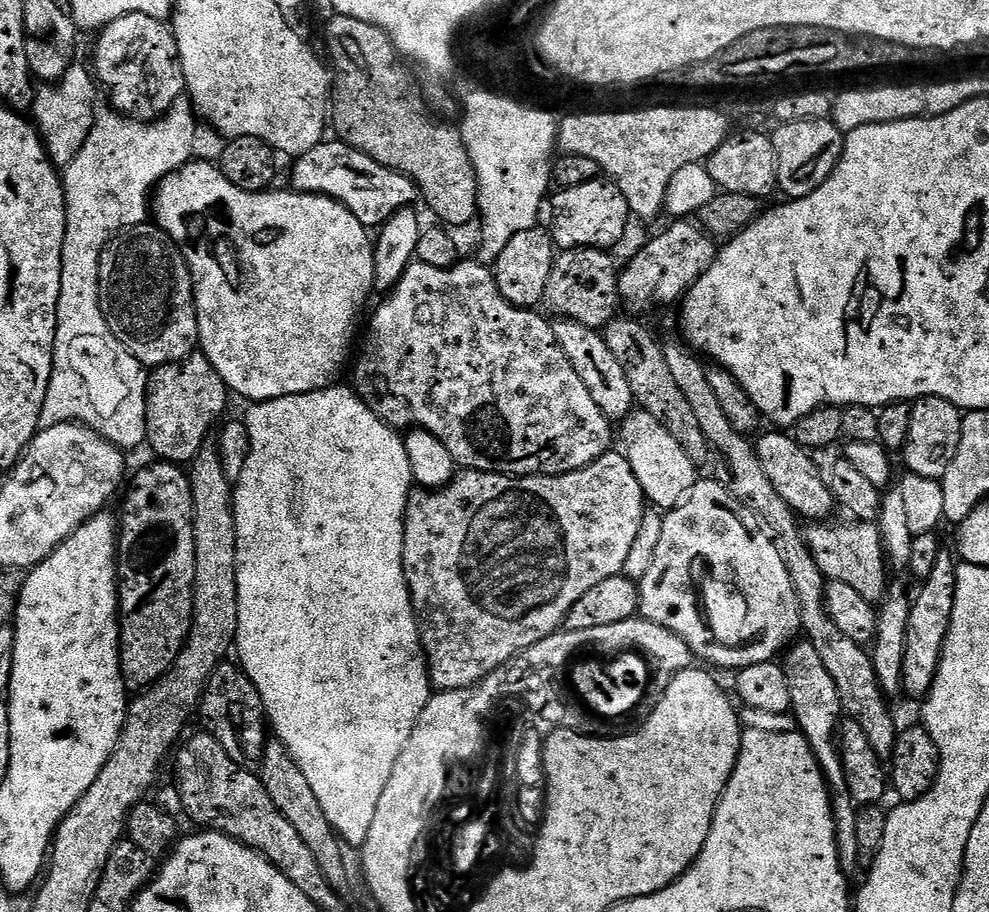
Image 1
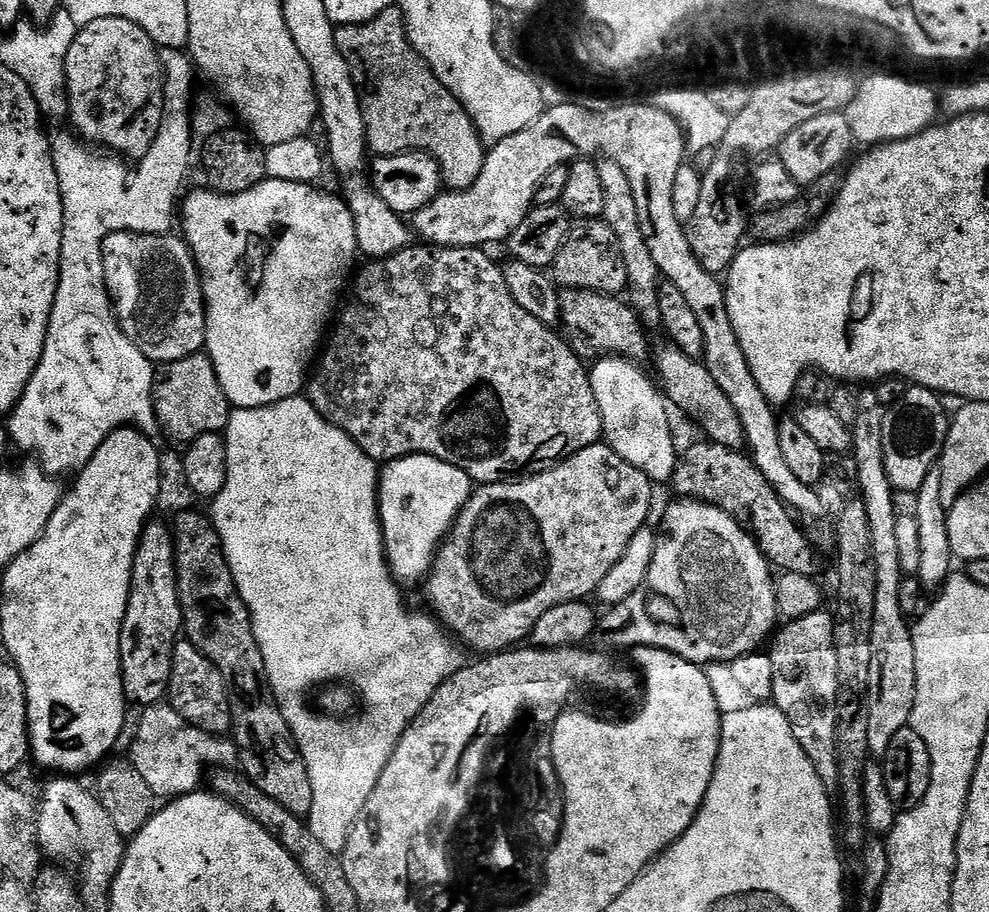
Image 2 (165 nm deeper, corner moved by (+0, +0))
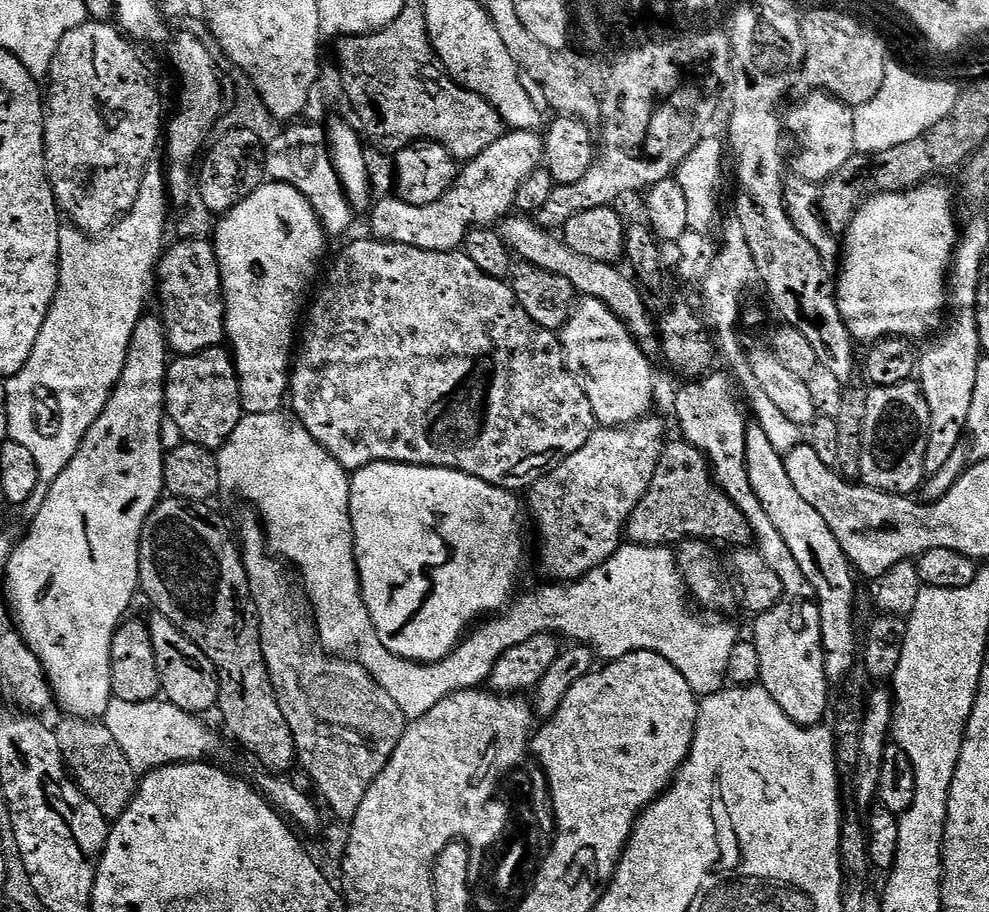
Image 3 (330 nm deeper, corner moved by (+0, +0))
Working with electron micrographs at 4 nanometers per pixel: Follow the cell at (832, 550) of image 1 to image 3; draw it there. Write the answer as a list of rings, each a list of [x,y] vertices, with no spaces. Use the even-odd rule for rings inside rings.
[[[683,438],[665,443],[658,470],[650,478],[650,490],[630,514],[626,536],[634,544],[672,546],[685,540],[721,540],[731,546],[744,546],[753,539],[748,519],[716,484],[708,457]]]

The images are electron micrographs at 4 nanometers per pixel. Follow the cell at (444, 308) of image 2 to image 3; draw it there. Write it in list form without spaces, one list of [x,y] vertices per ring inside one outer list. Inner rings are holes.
[[[356,240],[341,250],[340,257],[333,262],[328,272],[324,289],[317,294],[310,308],[311,304],[306,312],[308,325],[305,328],[303,325],[302,339],[290,372],[290,408],[292,404],[291,411],[295,419],[327,452],[332,453],[343,468],[355,470],[378,462],[416,464],[420,468],[452,468],[456,472],[482,478],[482,482],[492,484],[495,488],[527,490],[566,458],[570,458],[570,454],[582,450],[590,434],[598,427],[590,398],[586,398],[584,387],[572,375],[564,360],[564,345],[559,335],[553,329],[538,326],[538,322],[526,314],[511,287],[503,279],[478,270],[478,266],[470,262],[463,250],[431,252],[385,240]]]

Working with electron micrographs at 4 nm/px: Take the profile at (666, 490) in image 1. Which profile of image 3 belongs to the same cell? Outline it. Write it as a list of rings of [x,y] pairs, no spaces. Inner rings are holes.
[[[584,298],[580,301],[582,302],[577,308],[575,305],[571,309],[559,338],[564,345],[564,360],[568,363],[568,368],[573,376],[579,378],[586,398],[590,398],[590,406],[596,415],[597,425],[616,428],[641,420],[643,416],[653,411],[652,391],[656,388],[655,382],[652,381],[653,361],[645,356],[644,351],[632,339],[626,325],[605,306],[604,301],[593,298]]]

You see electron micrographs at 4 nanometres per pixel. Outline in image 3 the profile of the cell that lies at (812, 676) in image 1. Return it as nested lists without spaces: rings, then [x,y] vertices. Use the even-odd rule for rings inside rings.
[[[712,372],[703,378],[685,383],[686,386],[677,394],[674,410],[680,426],[679,435],[689,444],[693,444],[703,456],[708,457],[716,484],[742,510],[752,528],[762,558],[778,574],[778,578],[782,578],[782,598],[773,608],[755,617],[756,629],[750,633],[758,650],[758,684],[767,690],[774,702],[778,702],[778,706],[782,706],[782,710],[795,724],[811,728],[819,725],[823,721],[820,719],[827,714],[830,691],[822,650],[820,607],[816,605],[814,586],[806,582],[806,574],[802,574],[794,554],[790,554],[790,549],[786,547],[782,534],[774,530],[774,522],[770,522],[770,514],[762,510],[758,494],[754,494],[746,462],[749,421],[740,408],[733,379],[727,373],[716,373]]]

